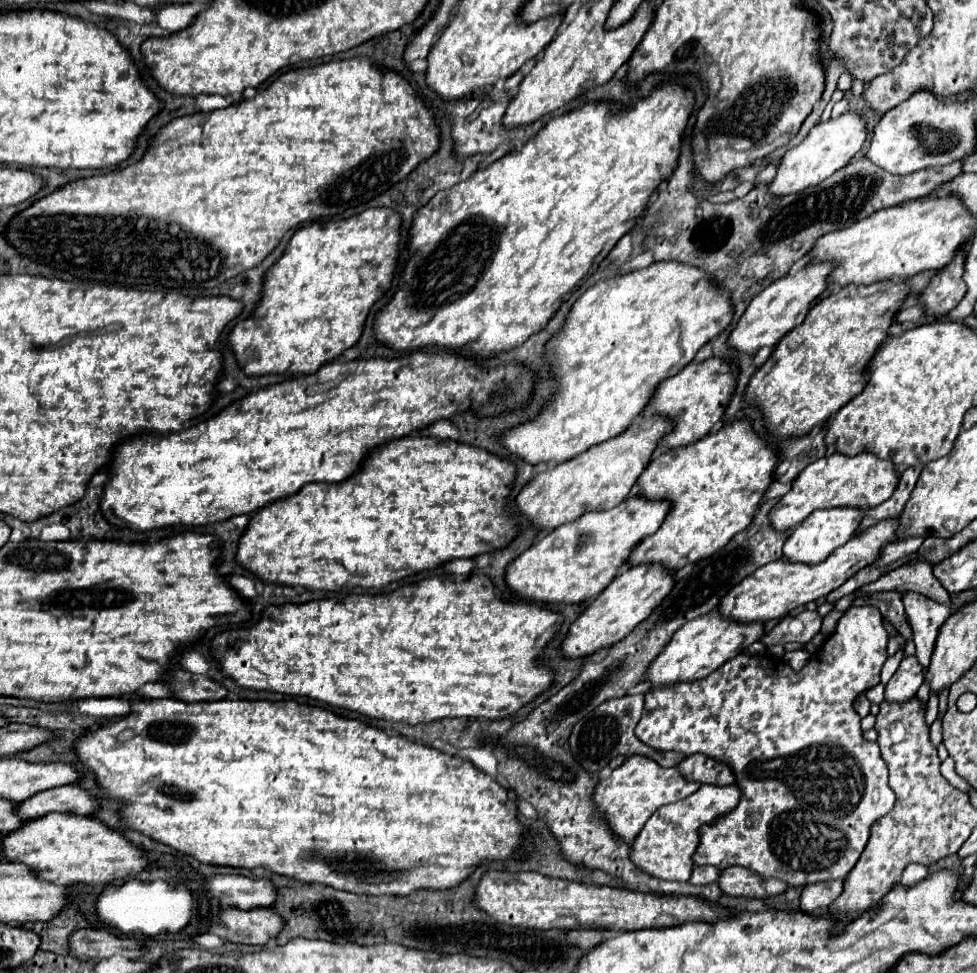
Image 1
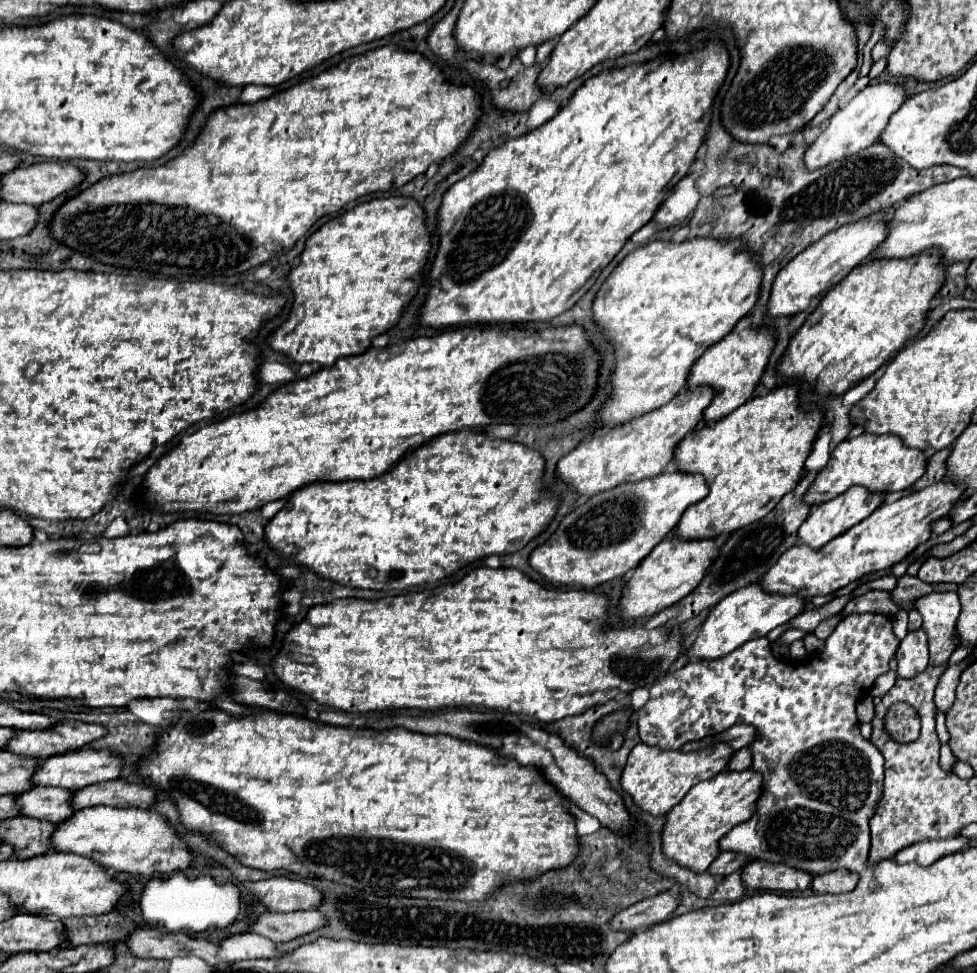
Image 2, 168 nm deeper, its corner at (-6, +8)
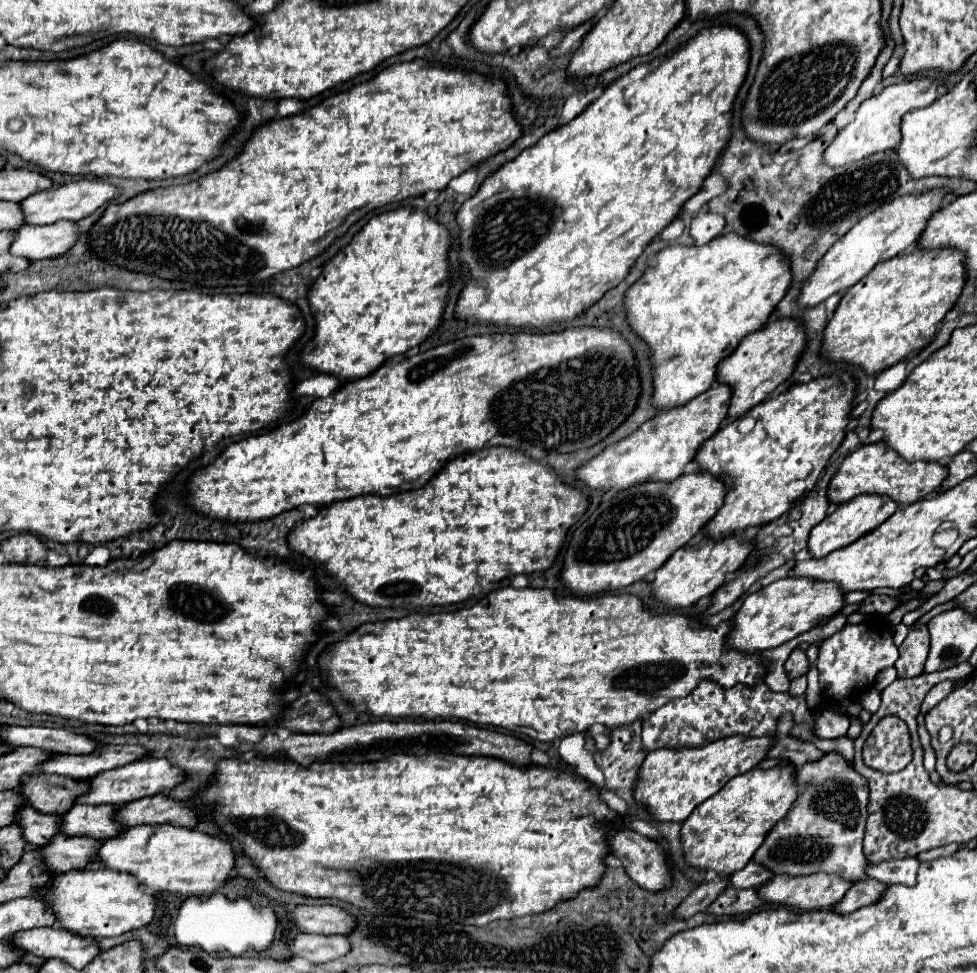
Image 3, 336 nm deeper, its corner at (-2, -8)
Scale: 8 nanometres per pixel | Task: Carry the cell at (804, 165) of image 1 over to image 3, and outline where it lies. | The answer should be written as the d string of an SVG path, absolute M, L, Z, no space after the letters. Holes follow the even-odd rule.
M919 78L919 80L907 80L907 82L899 82L883 88L879 94L865 100L859 106L855 120L837 134L837 138L825 150L825 162L829 166L847 166L875 152L893 150L901 140L901 118L913 108L925 108L931 102L935 102L941 86L943 86L941 80Z

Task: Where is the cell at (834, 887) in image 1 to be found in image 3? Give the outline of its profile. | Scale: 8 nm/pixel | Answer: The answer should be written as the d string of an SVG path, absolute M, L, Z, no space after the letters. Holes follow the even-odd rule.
M867 878L867 880L859 880L857 884L851 886L851 890L845 894L845 898L833 906L833 910L837 910L839 914L849 914L865 904L873 904L873 900L881 898L881 892L885 892L885 884Z

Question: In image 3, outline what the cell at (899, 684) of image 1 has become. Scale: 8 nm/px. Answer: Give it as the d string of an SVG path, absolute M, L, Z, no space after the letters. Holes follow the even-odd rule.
M927 626L909 628L907 638L899 646L899 660L895 662L895 668L899 672L899 678L915 678L923 674L923 664L929 654L929 632Z

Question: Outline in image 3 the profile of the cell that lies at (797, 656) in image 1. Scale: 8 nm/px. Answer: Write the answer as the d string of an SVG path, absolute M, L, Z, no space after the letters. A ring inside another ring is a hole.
M795 648L789 656L789 660L785 662L785 672L789 676L789 680L795 680L799 676L805 676L809 672L809 660L807 660L807 654L799 648Z

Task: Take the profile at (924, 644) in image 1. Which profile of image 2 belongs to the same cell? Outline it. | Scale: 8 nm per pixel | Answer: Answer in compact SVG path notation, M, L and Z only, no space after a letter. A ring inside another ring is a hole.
M927 594L915 602L915 610L923 618L923 630L929 640L929 666L947 664L953 654L955 622L961 610L957 594Z

